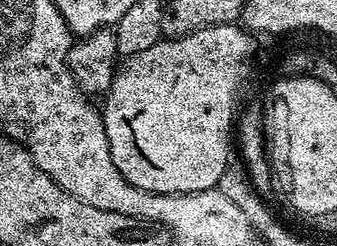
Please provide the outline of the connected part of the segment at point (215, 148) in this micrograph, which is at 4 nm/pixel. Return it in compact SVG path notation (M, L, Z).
M239 24L231 25L205 25L202 29L196 29L192 33L185 33L182 37L170 37L161 39L154 43L154 47L149 47L147 51L142 51L138 55L127 58L117 68L112 76L112 82L108 92L103 94L102 116L104 119L104 130L106 139L110 143L110 155L114 159L114 167L122 171L122 175L134 187L142 191L154 191L155 193L193 193L194 191L206 191L215 189L220 184L222 175L228 170L230 158L228 158L228 148L234 145L234 118L237 116L236 96L240 93L240 88L244 85L244 80L248 77L248 72L252 69L252 60L256 57L256 41L249 30Z

